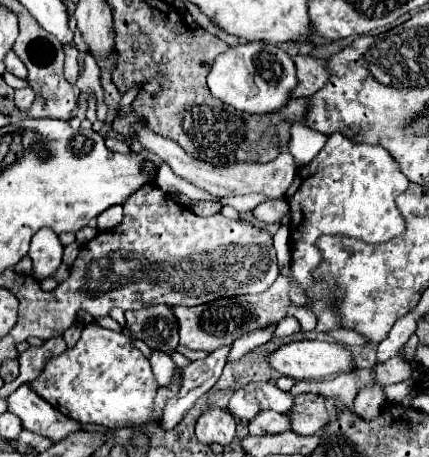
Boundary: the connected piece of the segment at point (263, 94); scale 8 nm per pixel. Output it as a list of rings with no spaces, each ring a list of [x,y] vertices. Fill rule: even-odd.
[[[246,42],[236,48],[228,48],[214,60],[208,74],[208,88],[218,100],[234,106],[236,110],[248,114],[272,114],[282,110],[282,106],[292,98],[292,90],[296,88],[296,66],[276,44]]]

